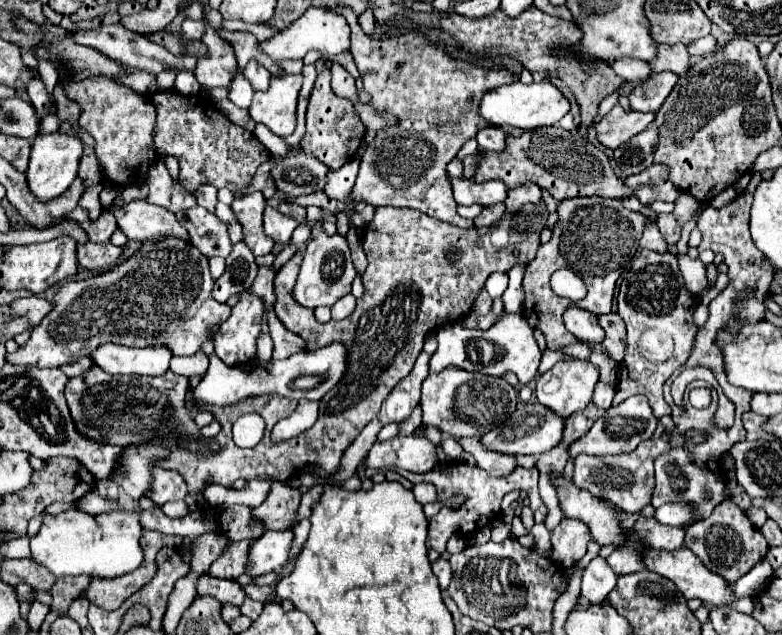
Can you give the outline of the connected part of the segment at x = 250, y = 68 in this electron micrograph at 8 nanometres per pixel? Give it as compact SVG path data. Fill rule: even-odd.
M251 59L251 61L247 63L247 67L243 69L243 73L245 73L245 77L251 81L253 89L257 89L257 91L265 91L265 87L269 87L271 73L269 73L263 65L259 65L255 59Z

